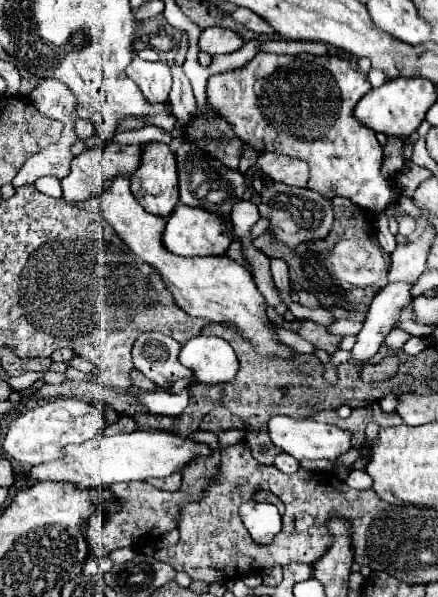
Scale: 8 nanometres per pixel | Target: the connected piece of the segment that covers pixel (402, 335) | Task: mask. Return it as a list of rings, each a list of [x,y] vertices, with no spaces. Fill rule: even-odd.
[[[395,328],[386,336],[384,343],[391,349],[401,349],[410,337],[404,330]]]

